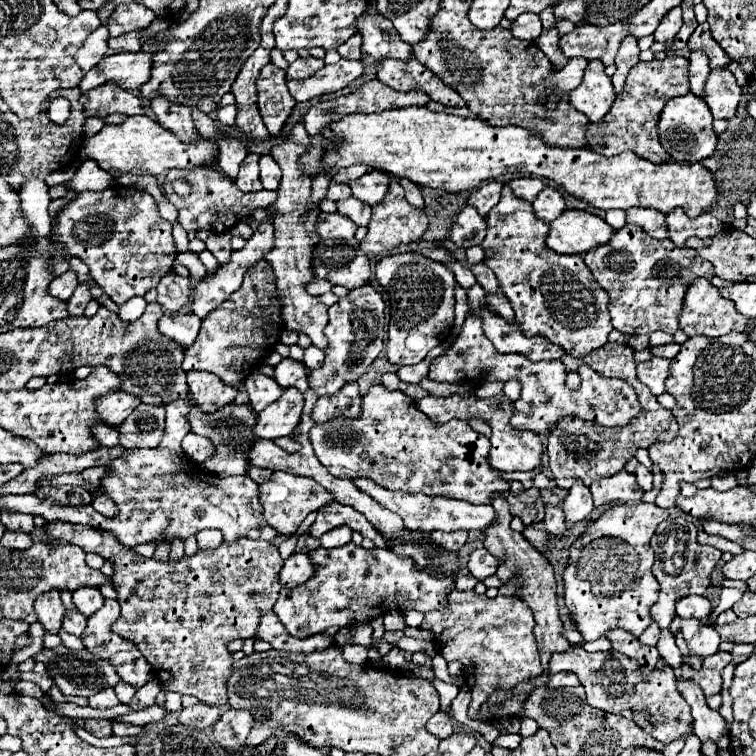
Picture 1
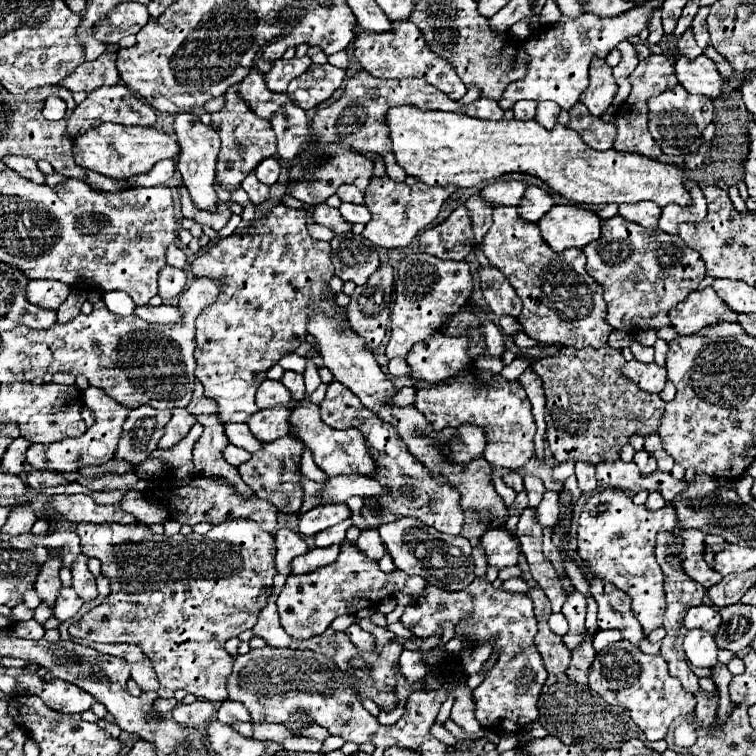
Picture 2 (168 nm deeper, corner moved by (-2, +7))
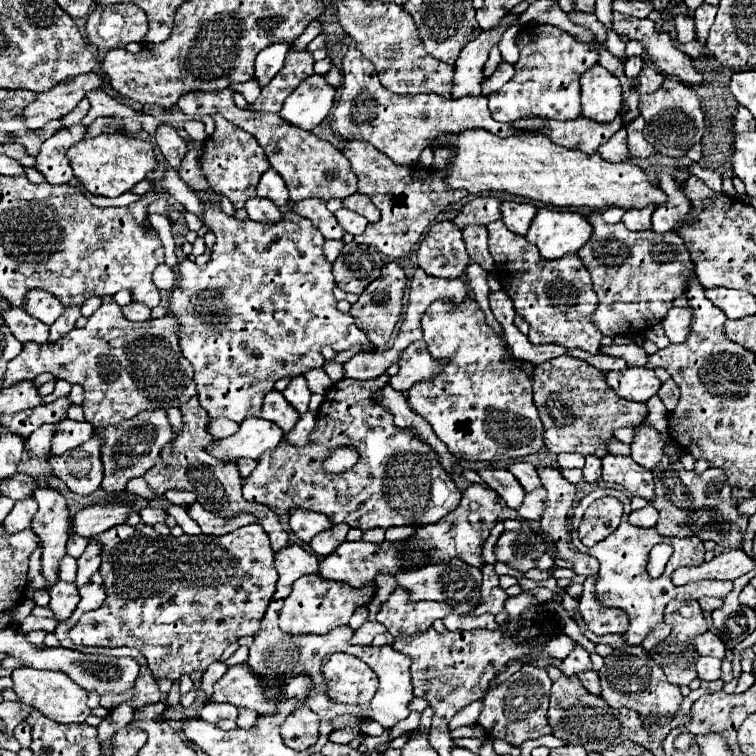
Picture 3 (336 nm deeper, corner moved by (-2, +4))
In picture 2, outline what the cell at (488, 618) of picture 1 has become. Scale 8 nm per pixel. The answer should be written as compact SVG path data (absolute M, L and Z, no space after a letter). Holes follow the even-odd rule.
M486 576L476 578L462 592L444 592L432 584L426 586L422 596L412 596L412 602L406 606L400 622L418 638L426 638L432 634L442 634L440 622L450 620L456 624L456 634L464 634L472 644L480 644L494 640L494 650L500 650L500 658L494 668L488 672L486 680L474 690L476 698L476 718L484 728L492 728L498 732L516 734L524 730L528 724L538 720L538 696L548 678L548 672L538 656L534 636L536 636L536 618L532 610L532 600L526 594L506 592L502 588L494 588Z

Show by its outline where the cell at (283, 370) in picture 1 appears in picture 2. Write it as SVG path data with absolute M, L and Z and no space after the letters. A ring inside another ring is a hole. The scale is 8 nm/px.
M286 372L284 378L280 380L288 390L290 390L290 396L294 402L300 402L306 394L304 390L304 376L302 374L296 374L296 372Z

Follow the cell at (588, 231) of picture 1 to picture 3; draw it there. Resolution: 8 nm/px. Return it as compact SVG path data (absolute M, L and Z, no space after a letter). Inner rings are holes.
M542 207L532 219L526 239L540 249L544 259L576 253L592 237L592 225L576 211Z

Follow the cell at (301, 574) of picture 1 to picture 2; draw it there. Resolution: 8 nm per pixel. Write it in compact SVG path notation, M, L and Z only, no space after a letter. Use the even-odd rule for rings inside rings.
M334 544L334 546L328 546L328 548L314 548L314 550L306 552L304 556L298 556L292 562L292 574L306 574L306 572L312 572L316 568L322 568L322 566L336 562L340 546L342 544Z

